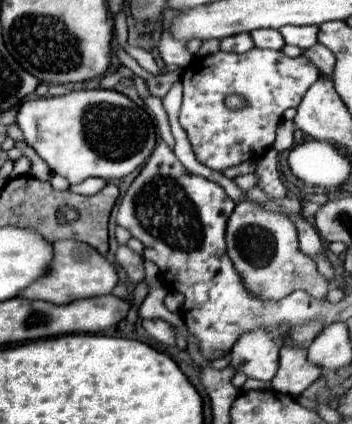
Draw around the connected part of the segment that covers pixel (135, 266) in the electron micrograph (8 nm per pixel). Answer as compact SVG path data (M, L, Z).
M120 246L116 252L116 260L124 268L124 272L128 274L130 282L142 282L144 280L144 258L140 254L130 250L128 246Z

